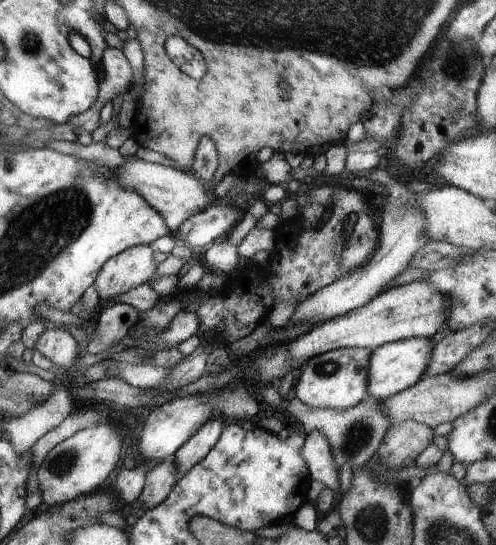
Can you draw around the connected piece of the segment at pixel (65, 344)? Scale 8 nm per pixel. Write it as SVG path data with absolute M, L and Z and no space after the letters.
M46 329L39 336L34 350L39 350L45 358L49 358L54 367L72 371L71 366L77 362L79 346L77 340L69 334L68 330Z

